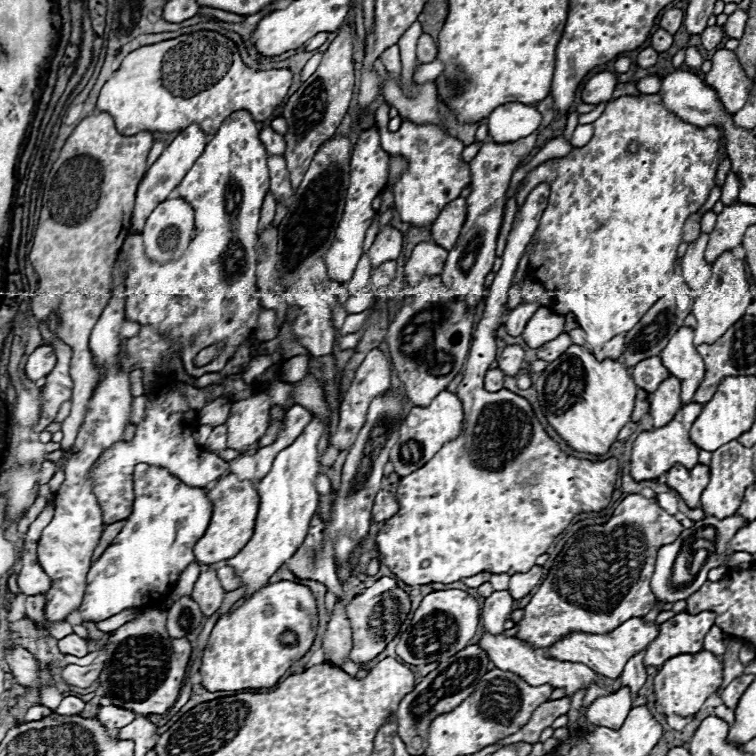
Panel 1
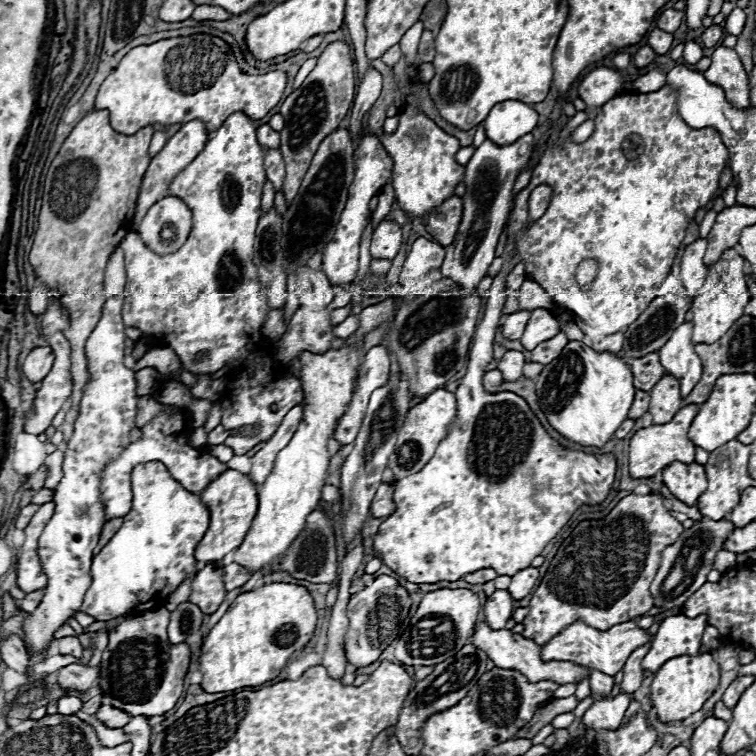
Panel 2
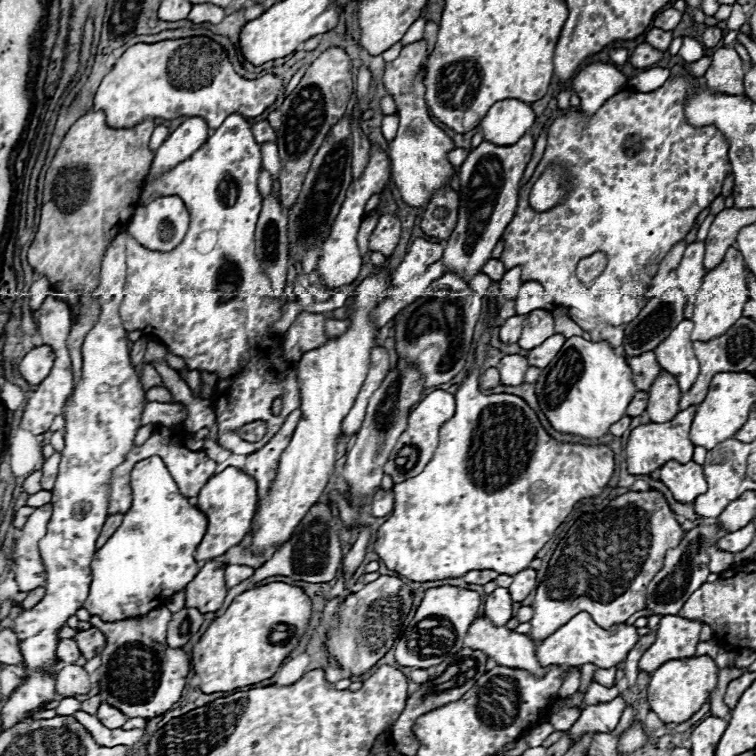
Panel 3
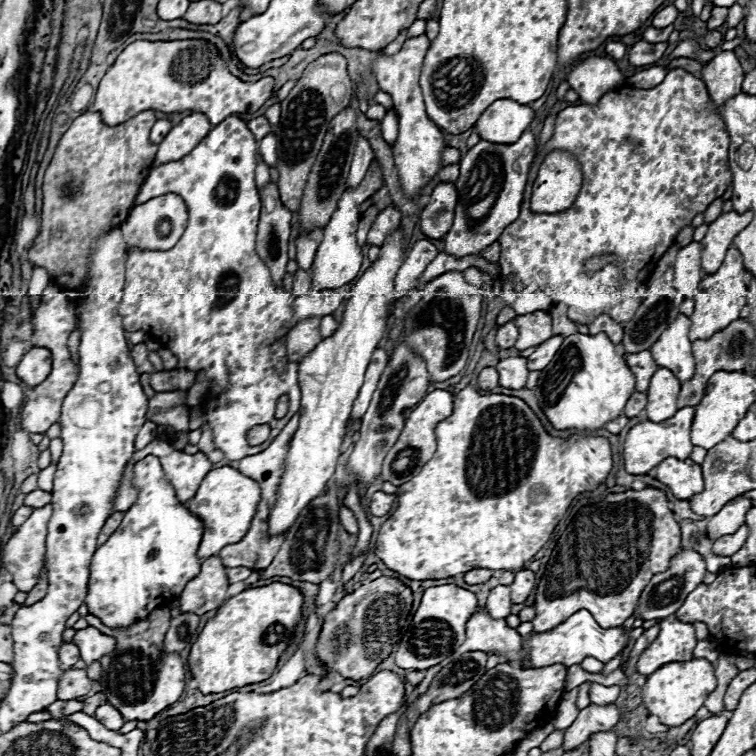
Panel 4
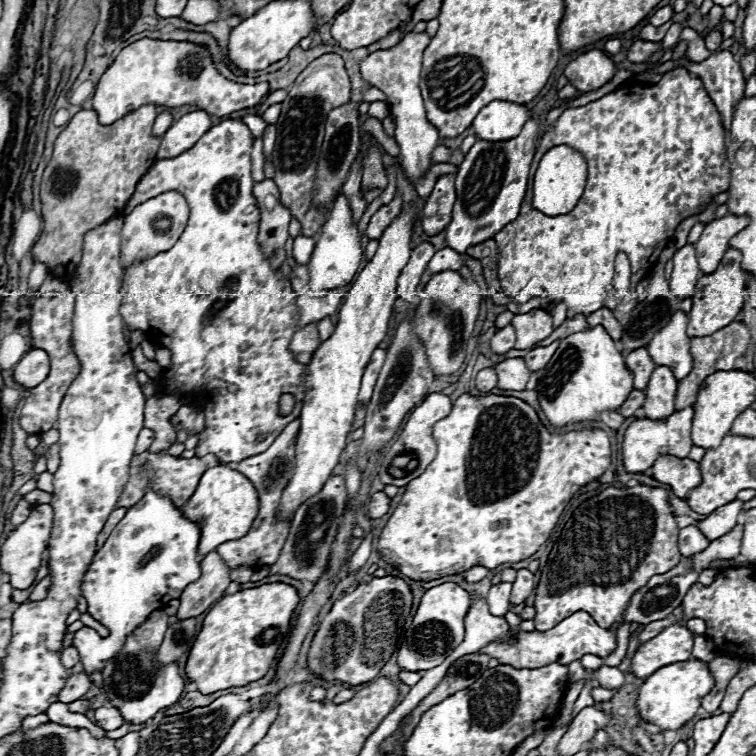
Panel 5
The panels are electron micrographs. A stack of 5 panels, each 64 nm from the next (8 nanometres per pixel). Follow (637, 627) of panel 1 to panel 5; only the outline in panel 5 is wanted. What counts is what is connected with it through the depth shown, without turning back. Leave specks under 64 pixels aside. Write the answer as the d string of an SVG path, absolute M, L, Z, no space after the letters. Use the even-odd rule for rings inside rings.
M576 612L556 624L552 630L546 632L518 632L514 630L514 642L512 644L488 644L480 650L480 654L490 654L492 658L498 658L500 664L510 664L514 668L540 668L548 666L552 662L570 664L574 660L580 660L584 654L594 654L598 658L606 658L616 650L616 630L604 630L600 628L594 618L588 612Z

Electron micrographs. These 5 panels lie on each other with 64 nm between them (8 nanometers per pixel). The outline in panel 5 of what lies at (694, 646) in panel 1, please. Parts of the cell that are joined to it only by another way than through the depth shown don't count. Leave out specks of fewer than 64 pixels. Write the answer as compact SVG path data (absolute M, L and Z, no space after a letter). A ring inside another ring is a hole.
M672 624L666 626L656 638L642 644L632 658L632 674L638 678L648 678L658 668L666 664L690 660L694 646L694 634L686 626Z

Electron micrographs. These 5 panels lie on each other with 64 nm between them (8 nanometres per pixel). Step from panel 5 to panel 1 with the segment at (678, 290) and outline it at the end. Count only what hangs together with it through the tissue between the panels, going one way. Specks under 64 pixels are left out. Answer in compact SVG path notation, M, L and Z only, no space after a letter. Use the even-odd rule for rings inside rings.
M700 234L694 242L688 244L688 250L682 258L682 276L684 276L684 282L694 290L694 292L700 292L710 274L712 274L712 266L704 260L704 250L706 250L706 242L708 242L708 234Z

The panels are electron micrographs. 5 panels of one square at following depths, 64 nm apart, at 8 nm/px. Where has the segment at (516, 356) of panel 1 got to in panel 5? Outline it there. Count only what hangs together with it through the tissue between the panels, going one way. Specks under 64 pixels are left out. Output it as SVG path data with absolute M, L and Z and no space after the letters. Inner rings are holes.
M508 358L500 364L496 364L498 374L498 388L502 390L524 390L530 370L526 368L522 358Z

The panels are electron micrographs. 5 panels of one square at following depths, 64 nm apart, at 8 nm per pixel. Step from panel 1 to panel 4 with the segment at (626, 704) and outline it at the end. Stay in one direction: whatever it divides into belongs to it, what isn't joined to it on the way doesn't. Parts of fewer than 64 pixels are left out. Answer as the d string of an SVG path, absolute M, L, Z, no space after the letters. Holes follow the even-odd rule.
M590 704L580 710L574 724L564 732L564 750L578 748L586 738L596 732L612 730L620 720L620 708L616 704Z

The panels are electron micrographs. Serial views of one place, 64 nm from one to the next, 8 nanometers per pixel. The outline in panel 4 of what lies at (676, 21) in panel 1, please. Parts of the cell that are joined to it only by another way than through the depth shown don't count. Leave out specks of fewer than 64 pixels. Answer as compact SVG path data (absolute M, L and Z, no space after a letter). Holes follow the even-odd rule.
M668 6L668 8L660 10L658 14L654 14L652 26L656 26L656 28L660 28L660 26L670 26L670 24L674 24L674 20L678 18L678 14L680 14L680 12L678 12L674 6Z

